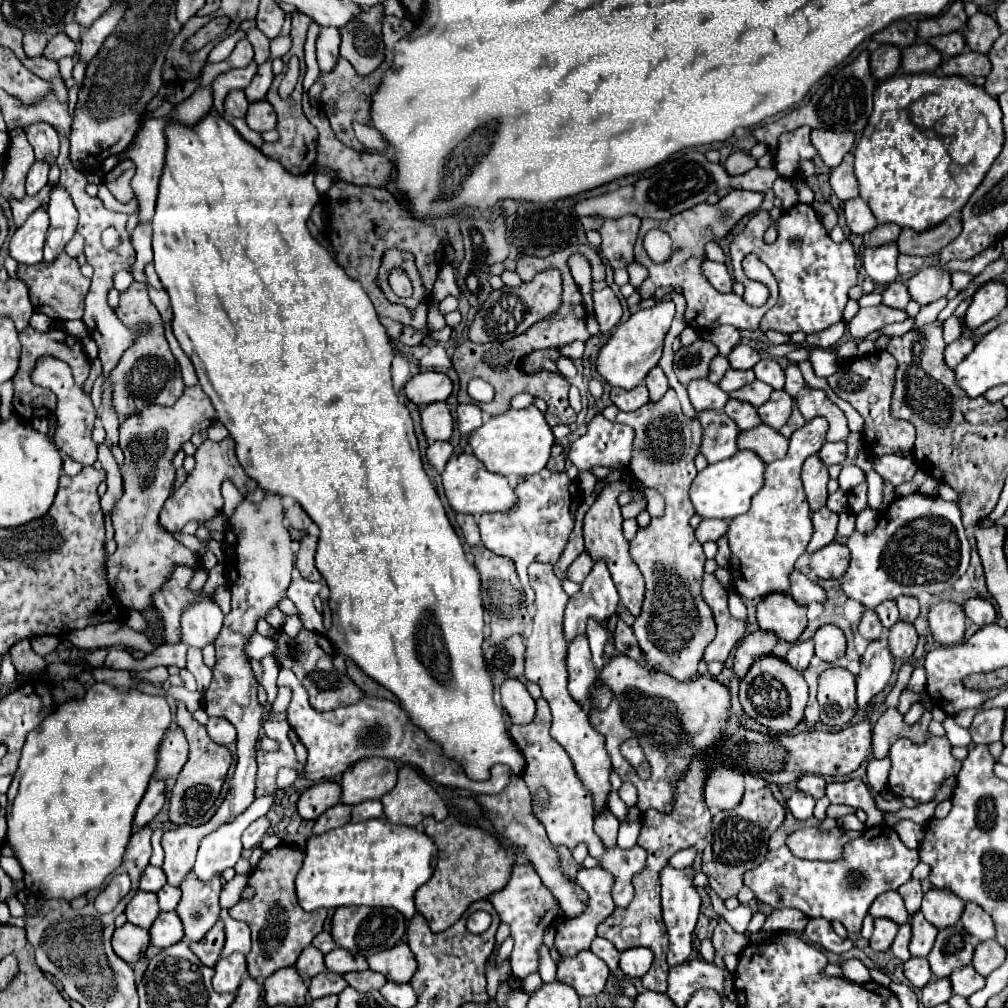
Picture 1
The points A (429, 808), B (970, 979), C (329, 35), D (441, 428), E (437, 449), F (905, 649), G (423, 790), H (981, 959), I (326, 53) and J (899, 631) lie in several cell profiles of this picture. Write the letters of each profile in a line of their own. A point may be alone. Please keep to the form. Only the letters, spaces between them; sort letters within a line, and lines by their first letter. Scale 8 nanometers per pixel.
A G
B
C I
D
E
F J
H

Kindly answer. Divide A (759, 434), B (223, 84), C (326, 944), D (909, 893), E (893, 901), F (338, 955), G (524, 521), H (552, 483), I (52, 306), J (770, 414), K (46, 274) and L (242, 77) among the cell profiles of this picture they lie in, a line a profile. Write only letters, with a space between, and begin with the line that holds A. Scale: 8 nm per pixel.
A
B L
C
D
E
F
G H
I K
J

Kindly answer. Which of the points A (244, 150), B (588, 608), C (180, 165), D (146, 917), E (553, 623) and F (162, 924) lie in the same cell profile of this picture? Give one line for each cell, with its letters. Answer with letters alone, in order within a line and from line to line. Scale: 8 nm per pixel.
A C
B
D
E
F

